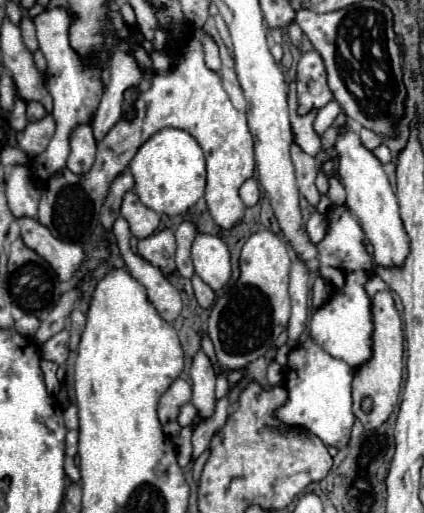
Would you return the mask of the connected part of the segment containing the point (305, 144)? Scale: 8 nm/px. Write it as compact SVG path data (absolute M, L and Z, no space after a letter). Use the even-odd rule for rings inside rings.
M295 82L289 84L289 114L293 128L294 142L309 156L315 156L321 150L319 136L313 132L313 118L318 110L312 110L307 116L297 116L297 98L295 98Z

